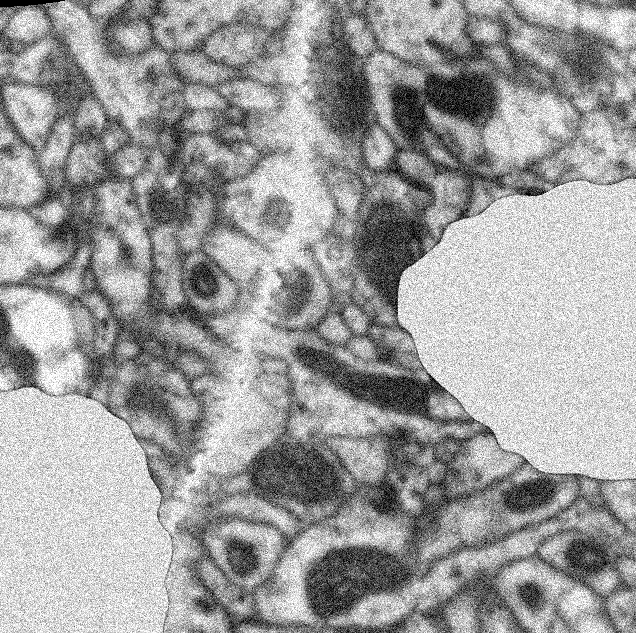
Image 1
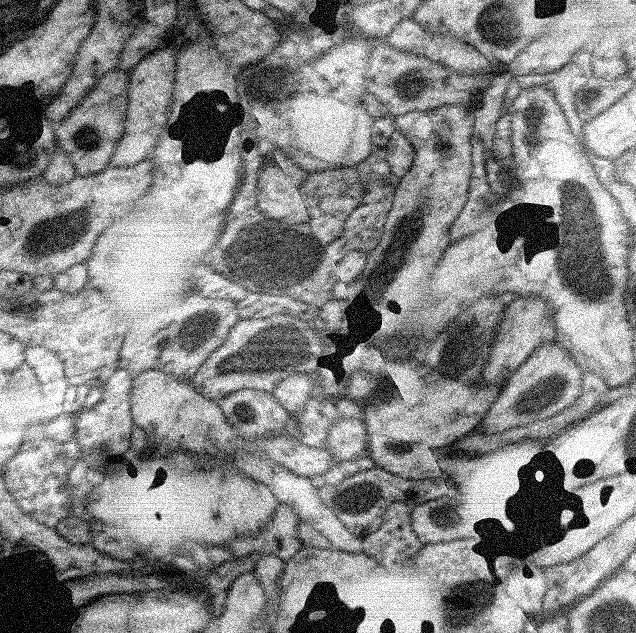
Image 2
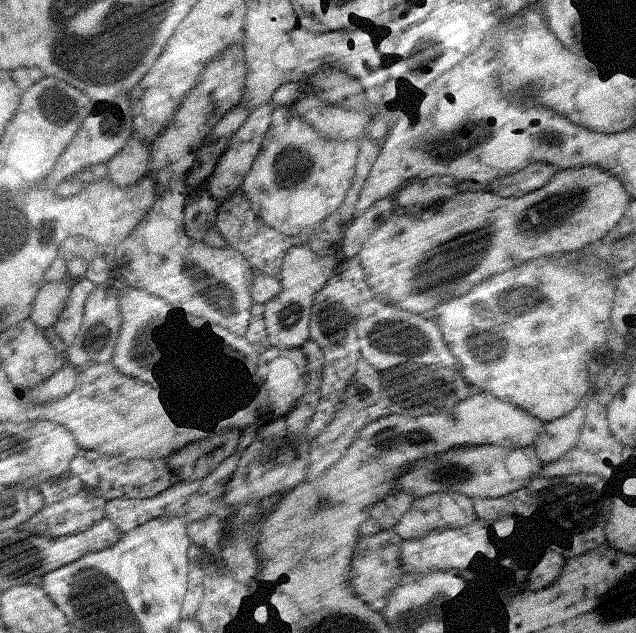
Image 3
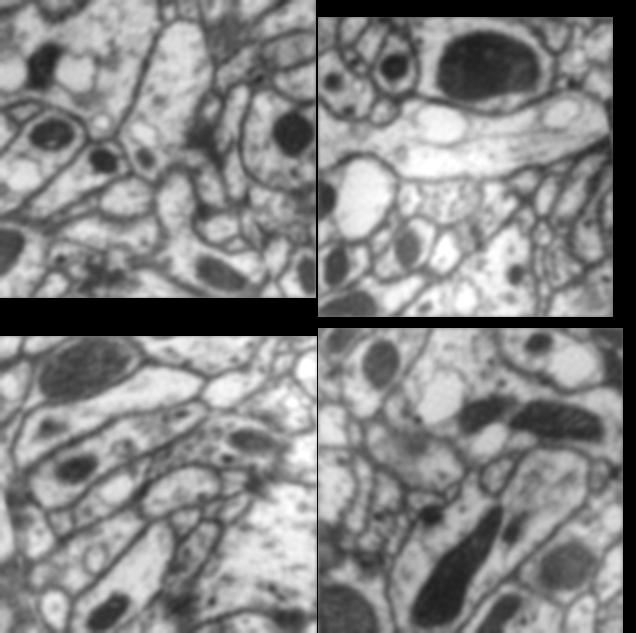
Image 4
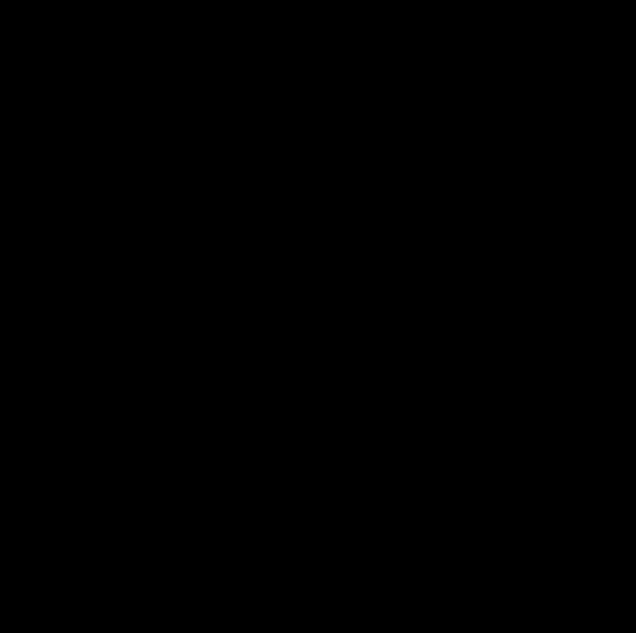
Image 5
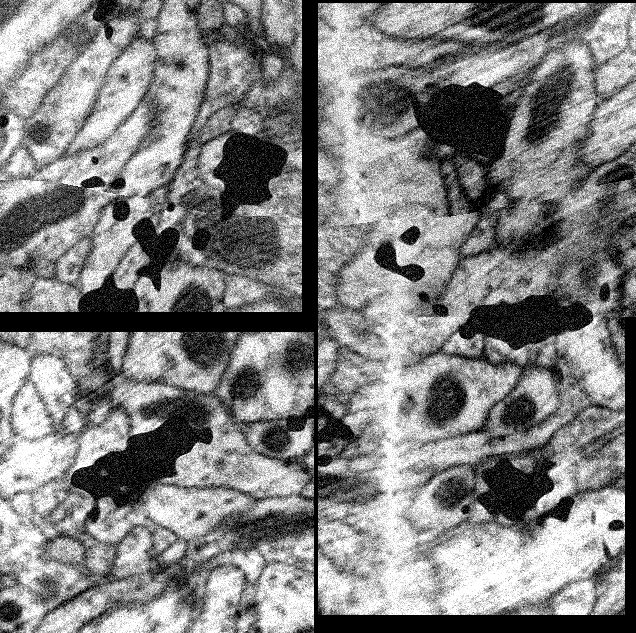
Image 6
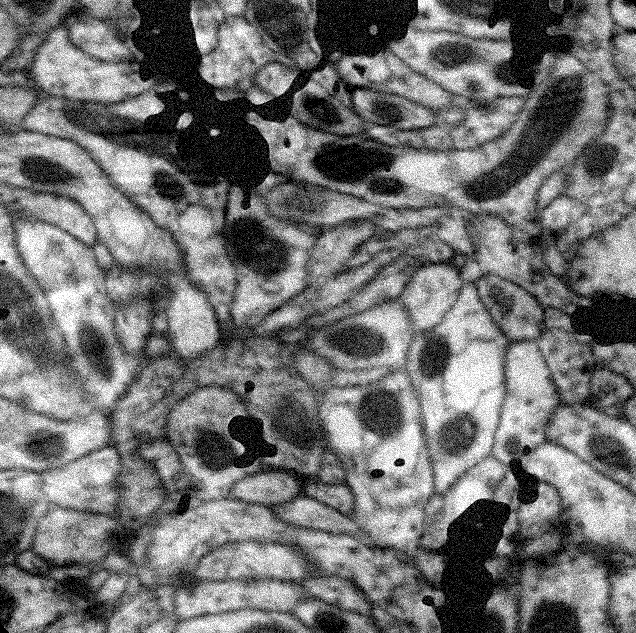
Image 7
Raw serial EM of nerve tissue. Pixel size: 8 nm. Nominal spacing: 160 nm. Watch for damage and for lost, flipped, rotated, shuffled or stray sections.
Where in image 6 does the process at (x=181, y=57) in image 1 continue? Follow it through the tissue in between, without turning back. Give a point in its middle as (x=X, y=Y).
(x=59, y=389)

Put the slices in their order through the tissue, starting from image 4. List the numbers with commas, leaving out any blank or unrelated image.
4, 3, 7, 6, 2, 1

